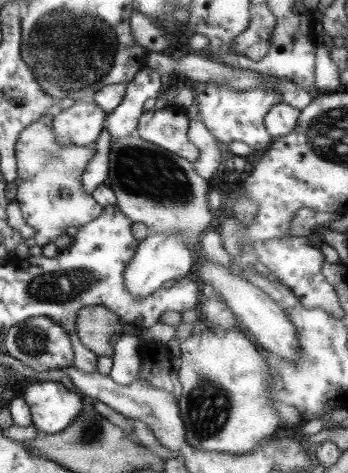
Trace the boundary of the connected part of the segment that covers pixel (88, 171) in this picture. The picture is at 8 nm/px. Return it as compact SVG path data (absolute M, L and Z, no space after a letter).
M104 128L93 145L95 154L91 156L81 175L81 188L85 194L93 192L95 186L105 184L108 178L109 143L111 143L111 137Z

